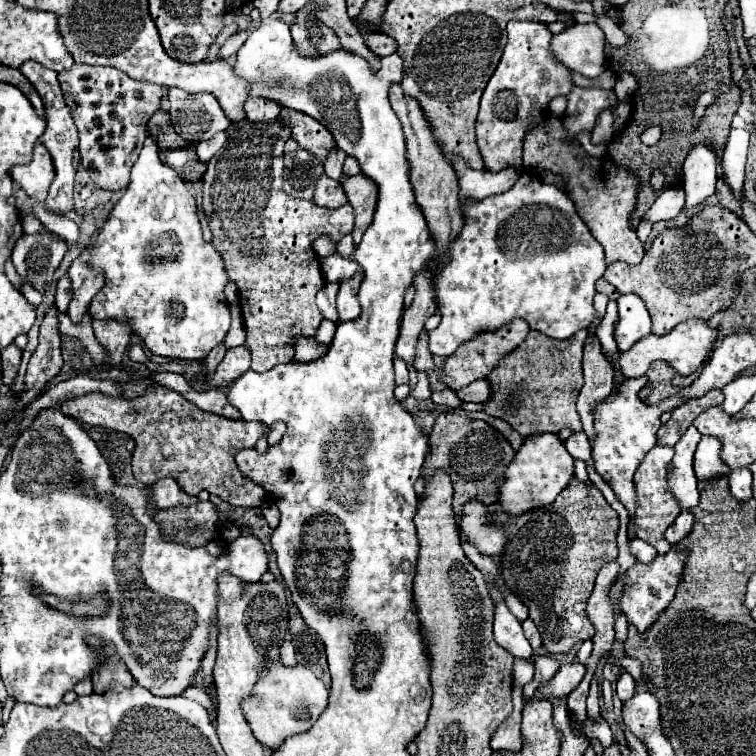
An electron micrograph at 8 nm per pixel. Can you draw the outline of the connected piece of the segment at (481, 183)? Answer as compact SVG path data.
M454 154L452 156L452 166L458 172L458 182L460 182L460 198L476 198L482 200L492 194L502 194L520 176L520 168L506 168L502 172L490 172L490 170L472 170L464 164L464 160Z

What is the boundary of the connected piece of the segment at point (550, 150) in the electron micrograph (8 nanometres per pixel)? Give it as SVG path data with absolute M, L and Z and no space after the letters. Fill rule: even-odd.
M554 116L544 118L540 126L530 126L524 138L524 166L528 170L552 170L564 176L566 192L572 198L578 216L586 222L592 236L606 252L606 264L638 264L644 256L644 246L640 244L636 232L630 228L630 212L636 206L638 180L626 170L614 166L608 156L592 158L578 142L562 142L562 138L562 124Z

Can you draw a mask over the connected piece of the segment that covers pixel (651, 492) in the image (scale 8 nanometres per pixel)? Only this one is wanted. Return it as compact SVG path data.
M654 446L646 458L642 460L642 464L638 466L636 474L634 474L634 484L636 484L636 494L638 494L638 508L636 508L636 534L638 538L650 542L652 546L656 546L658 554L664 556L672 546L664 540L664 532L666 528L676 520L676 516L680 514L680 506L674 500L674 496L670 494L668 486L666 486L666 448L664 446Z

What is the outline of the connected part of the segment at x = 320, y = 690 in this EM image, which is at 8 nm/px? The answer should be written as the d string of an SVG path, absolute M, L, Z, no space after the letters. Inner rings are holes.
M270 662L254 688L252 696L244 700L244 716L250 722L254 736L270 750L280 748L284 740L294 734L306 732L328 706L328 688L304 666L286 668L280 662Z

